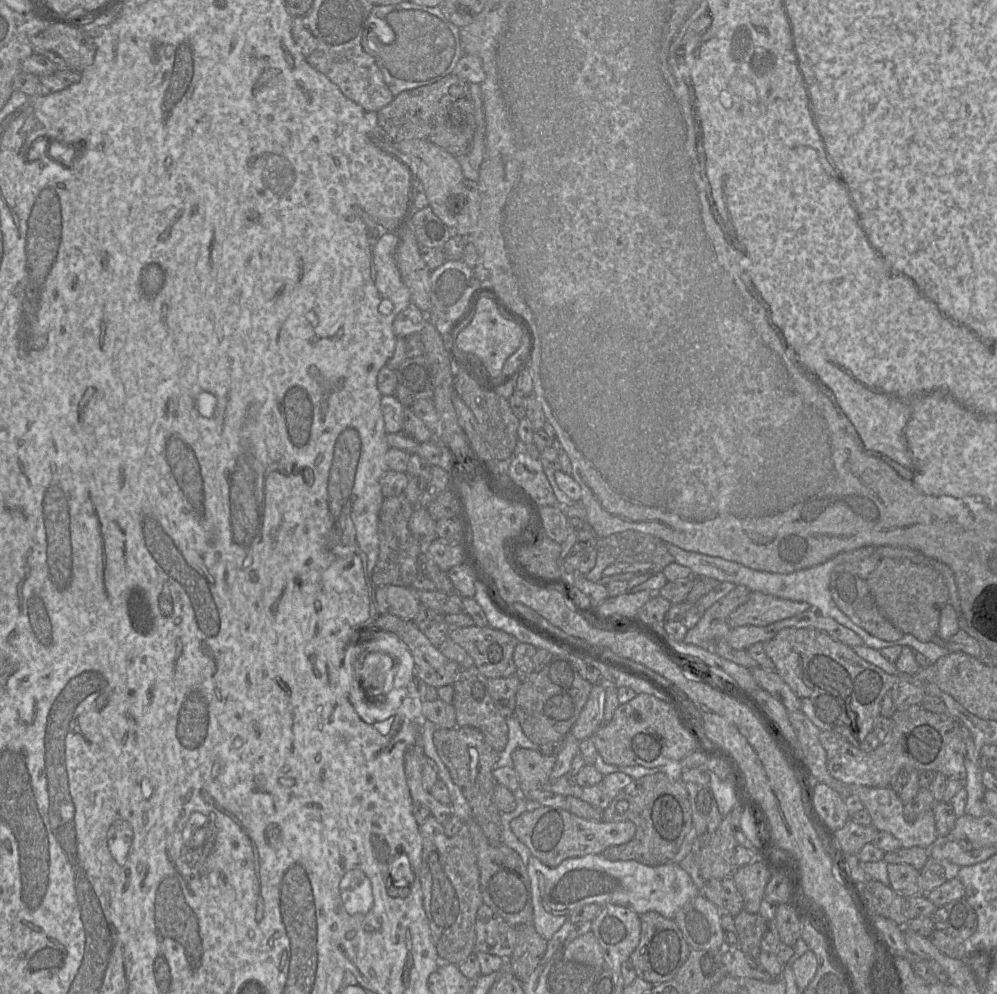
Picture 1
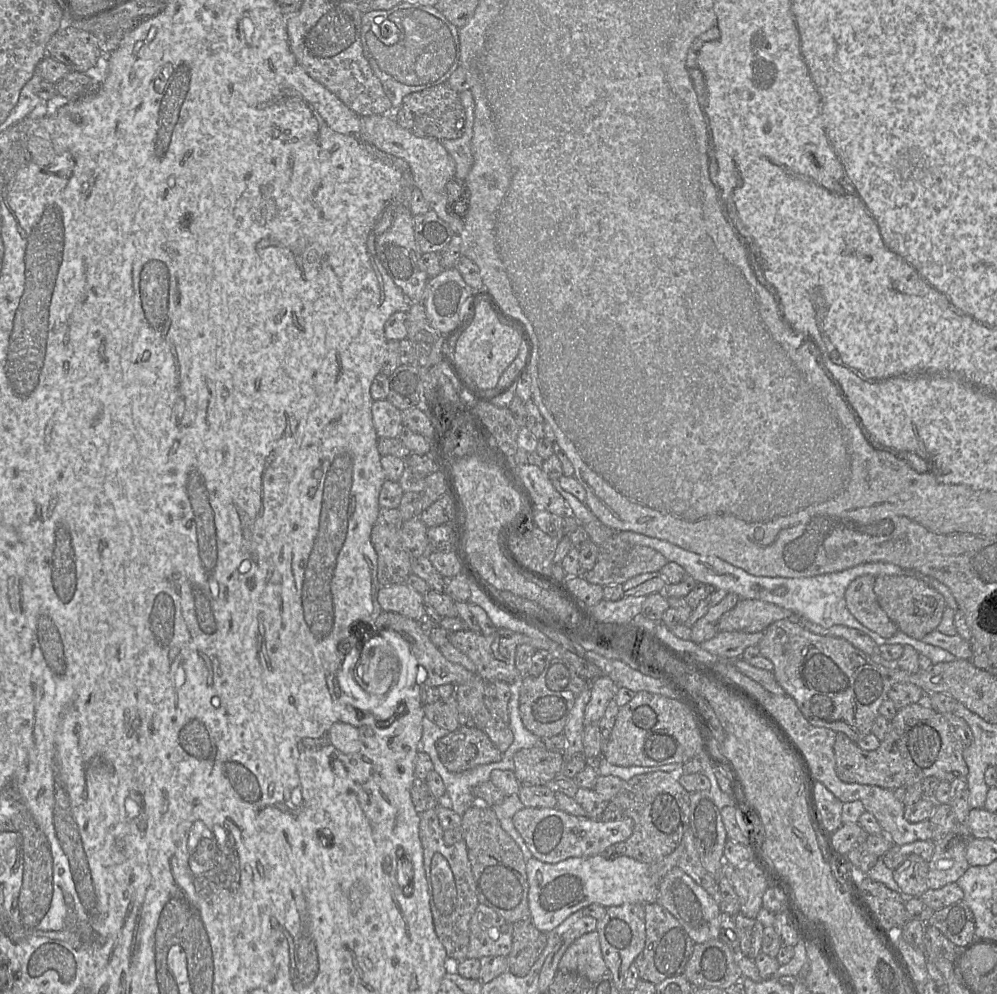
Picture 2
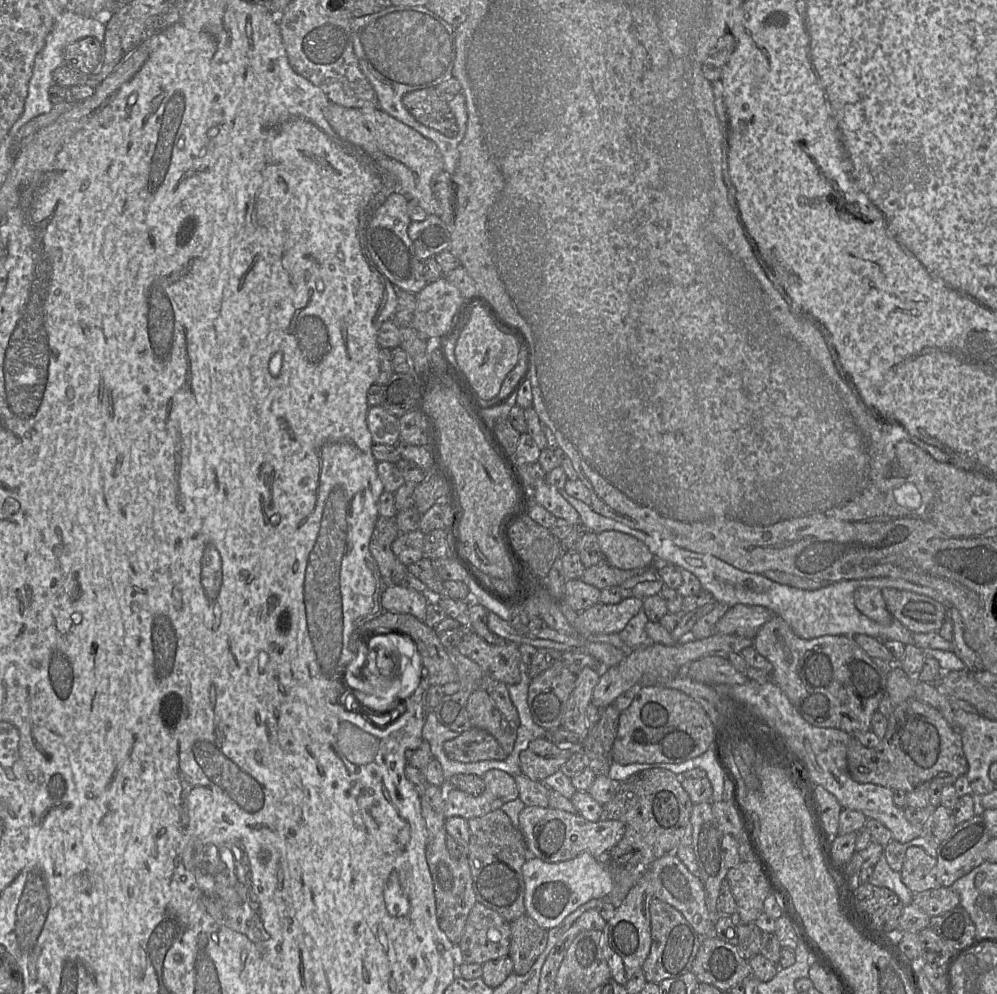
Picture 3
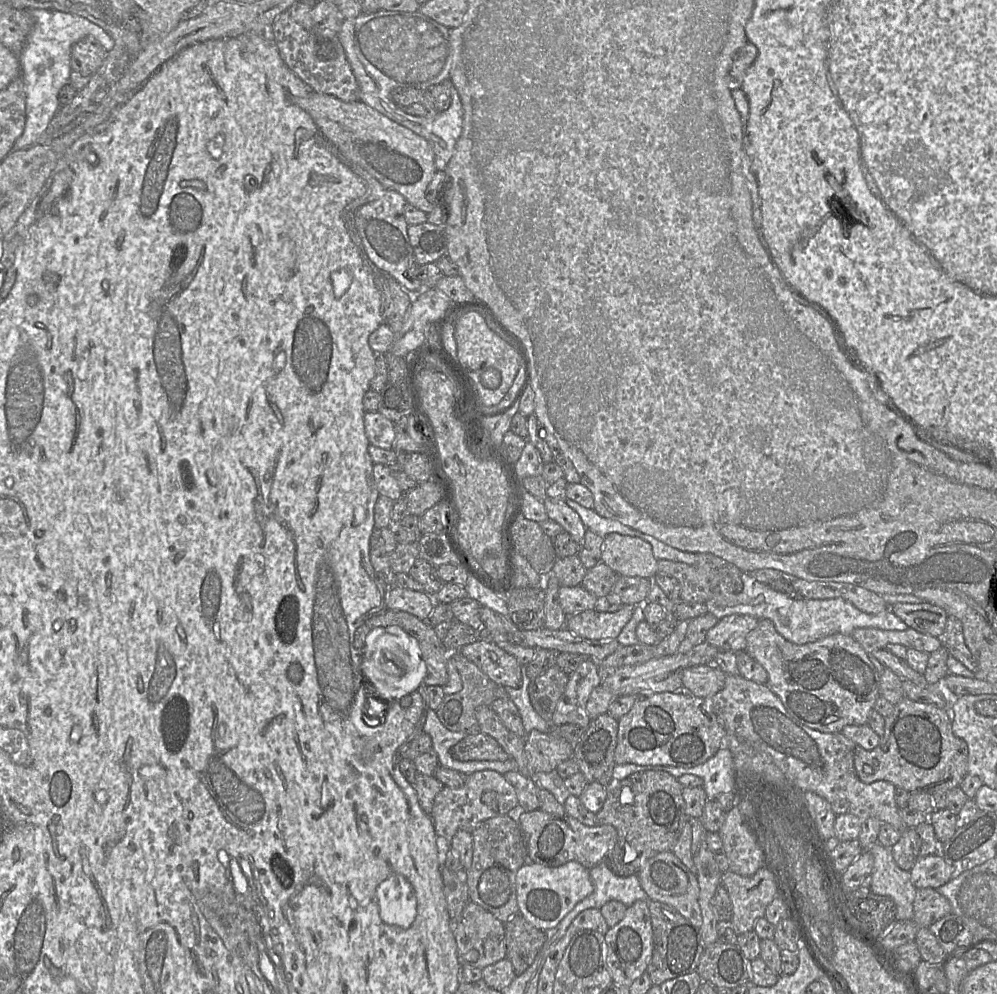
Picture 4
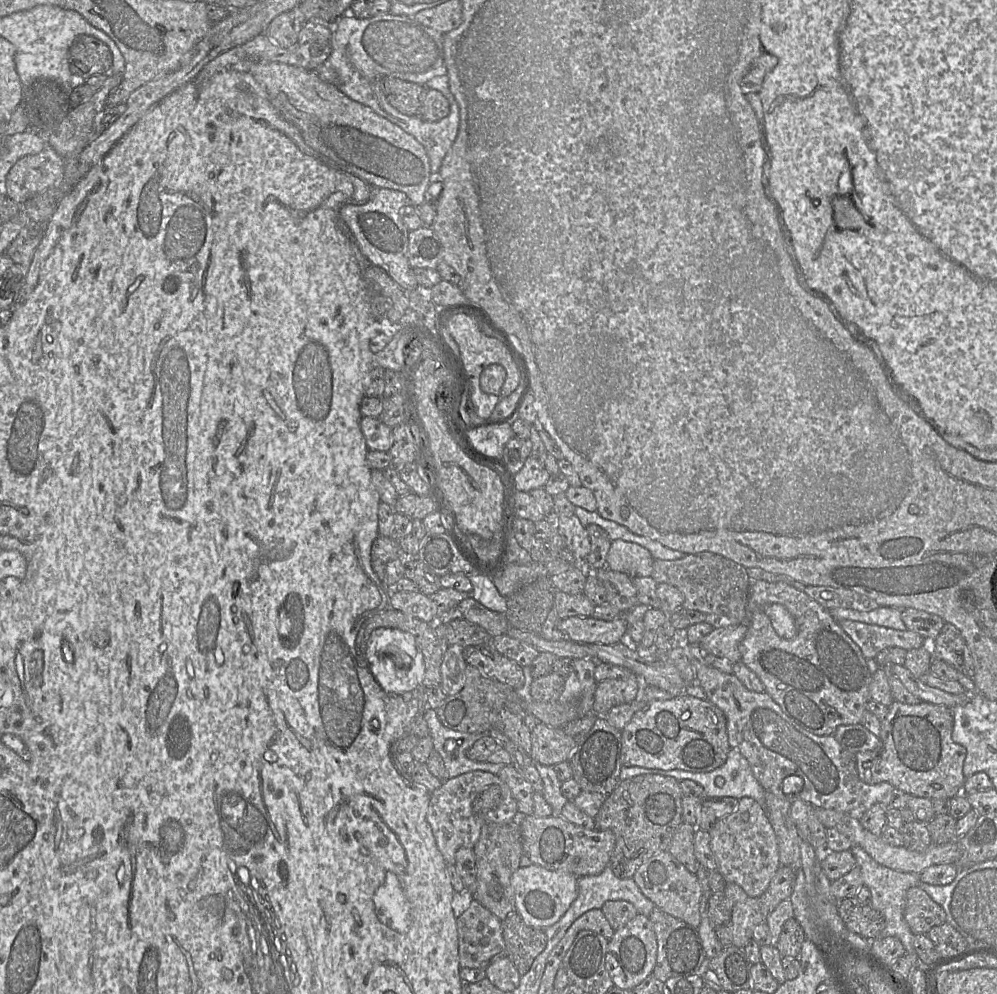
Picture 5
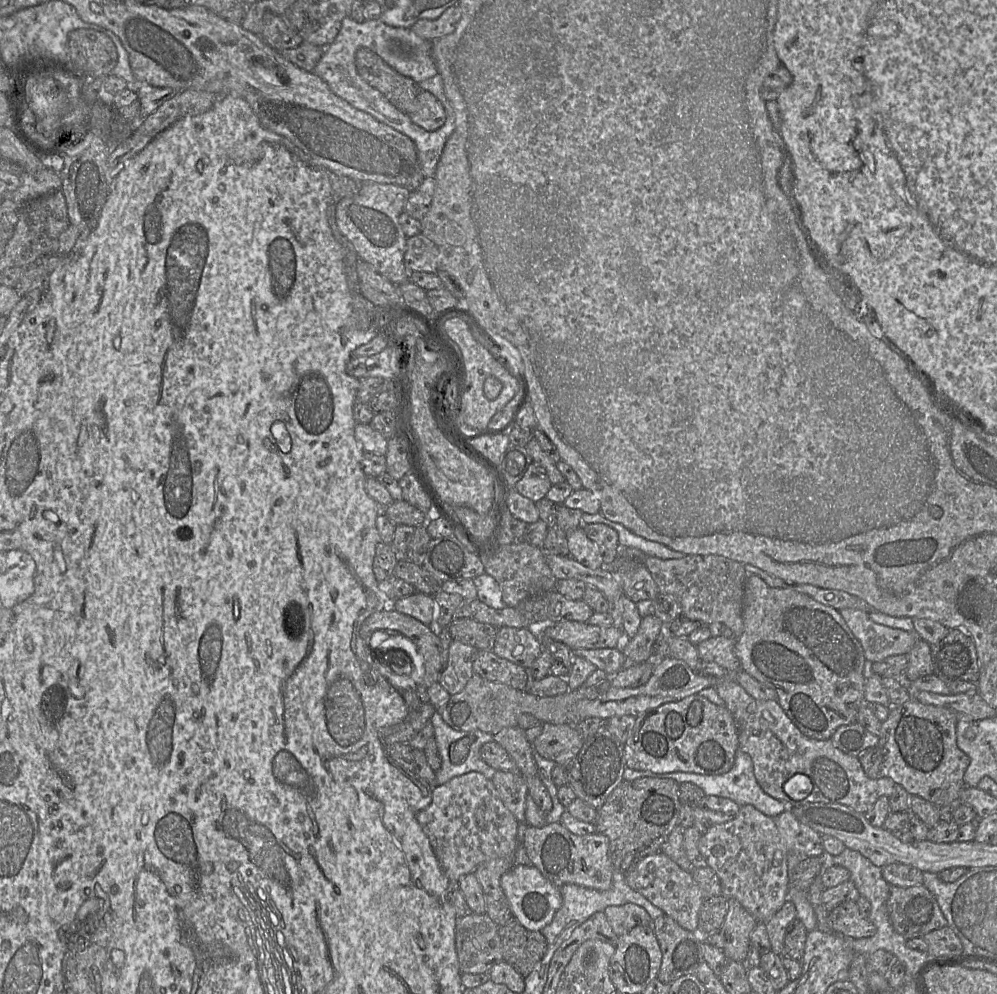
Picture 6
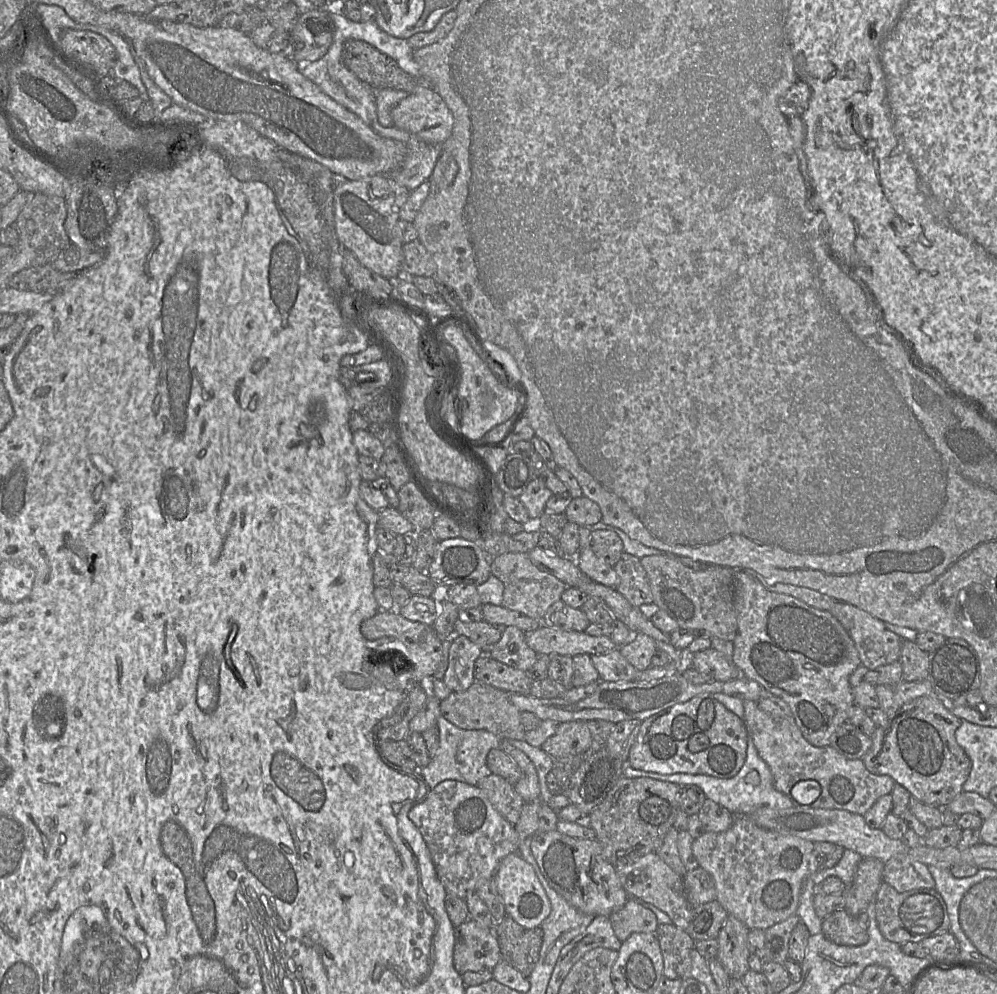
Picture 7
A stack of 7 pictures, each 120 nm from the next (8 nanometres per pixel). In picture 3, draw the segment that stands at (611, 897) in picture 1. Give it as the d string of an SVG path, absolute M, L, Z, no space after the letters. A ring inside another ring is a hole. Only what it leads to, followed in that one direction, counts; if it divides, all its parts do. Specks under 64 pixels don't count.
M587 853L563 862L528 859L522 866L522 874L526 914L545 930L558 926L569 914L588 901L606 897L614 887L613 872L609 864L605 859L596 859Z

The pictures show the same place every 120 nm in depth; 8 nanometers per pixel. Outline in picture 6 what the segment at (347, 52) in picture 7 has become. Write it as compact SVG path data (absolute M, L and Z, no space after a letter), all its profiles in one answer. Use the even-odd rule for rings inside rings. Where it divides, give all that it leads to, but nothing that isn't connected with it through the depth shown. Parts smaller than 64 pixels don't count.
M368 48L357 50L355 65L360 77L398 110L407 115L416 110L422 90L413 79L398 73Z

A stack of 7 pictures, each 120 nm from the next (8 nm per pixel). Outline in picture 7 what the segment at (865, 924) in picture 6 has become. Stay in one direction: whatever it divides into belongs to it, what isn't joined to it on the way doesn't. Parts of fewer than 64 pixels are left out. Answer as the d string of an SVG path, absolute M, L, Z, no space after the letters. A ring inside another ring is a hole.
M839 909L826 916L821 929L824 937L837 945L859 946L869 939L867 929L860 925L856 916L845 909Z

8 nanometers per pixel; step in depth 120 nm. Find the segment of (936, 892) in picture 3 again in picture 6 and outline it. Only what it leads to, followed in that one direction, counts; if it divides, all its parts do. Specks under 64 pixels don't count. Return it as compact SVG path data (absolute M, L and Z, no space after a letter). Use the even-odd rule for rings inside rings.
M922 884L911 887L891 885L887 910L894 930L907 940L947 926L936 898Z

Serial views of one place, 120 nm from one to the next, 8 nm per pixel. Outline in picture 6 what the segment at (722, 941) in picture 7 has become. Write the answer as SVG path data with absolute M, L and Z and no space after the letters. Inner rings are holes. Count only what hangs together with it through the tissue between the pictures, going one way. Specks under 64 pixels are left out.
M735 898L727 899L727 903L727 915L719 930L725 937L723 952L729 960L746 962L750 934L758 922Z

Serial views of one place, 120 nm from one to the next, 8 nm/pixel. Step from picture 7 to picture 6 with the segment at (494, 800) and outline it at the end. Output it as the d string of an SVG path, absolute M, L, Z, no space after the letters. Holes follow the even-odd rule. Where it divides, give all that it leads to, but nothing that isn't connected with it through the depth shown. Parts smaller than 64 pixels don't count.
M496 771L491 780L504 805L519 823L525 824L528 796L525 778L517 772Z

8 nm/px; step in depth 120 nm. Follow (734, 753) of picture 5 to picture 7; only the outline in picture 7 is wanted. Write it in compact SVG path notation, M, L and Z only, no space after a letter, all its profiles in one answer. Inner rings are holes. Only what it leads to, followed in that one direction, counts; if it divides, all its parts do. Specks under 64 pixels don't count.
M748 737L746 760L740 771L732 778L721 779L710 775L703 774L687 774L687 773L675 773L675 774L660 774L655 772L647 772L644 770L638 770L633 767L625 765L624 776L627 778L652 778L660 781L667 781L676 783L679 786L696 785L702 789L707 799L710 799L717 804L728 809L733 815L746 815L747 813L762 807L770 807L774 809L788 809L794 806L793 800L777 791L774 787L774 780L769 766L759 756L757 749L750 737ZM755 770L760 777L760 783L757 786L748 784L745 781L746 775Z

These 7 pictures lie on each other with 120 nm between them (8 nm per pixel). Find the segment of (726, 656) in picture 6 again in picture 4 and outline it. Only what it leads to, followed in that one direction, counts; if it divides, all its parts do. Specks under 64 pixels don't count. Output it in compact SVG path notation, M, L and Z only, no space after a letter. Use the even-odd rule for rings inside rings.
M749 615L726 616L708 631L706 643L717 647L720 652L745 651L747 636L756 628L758 621Z

